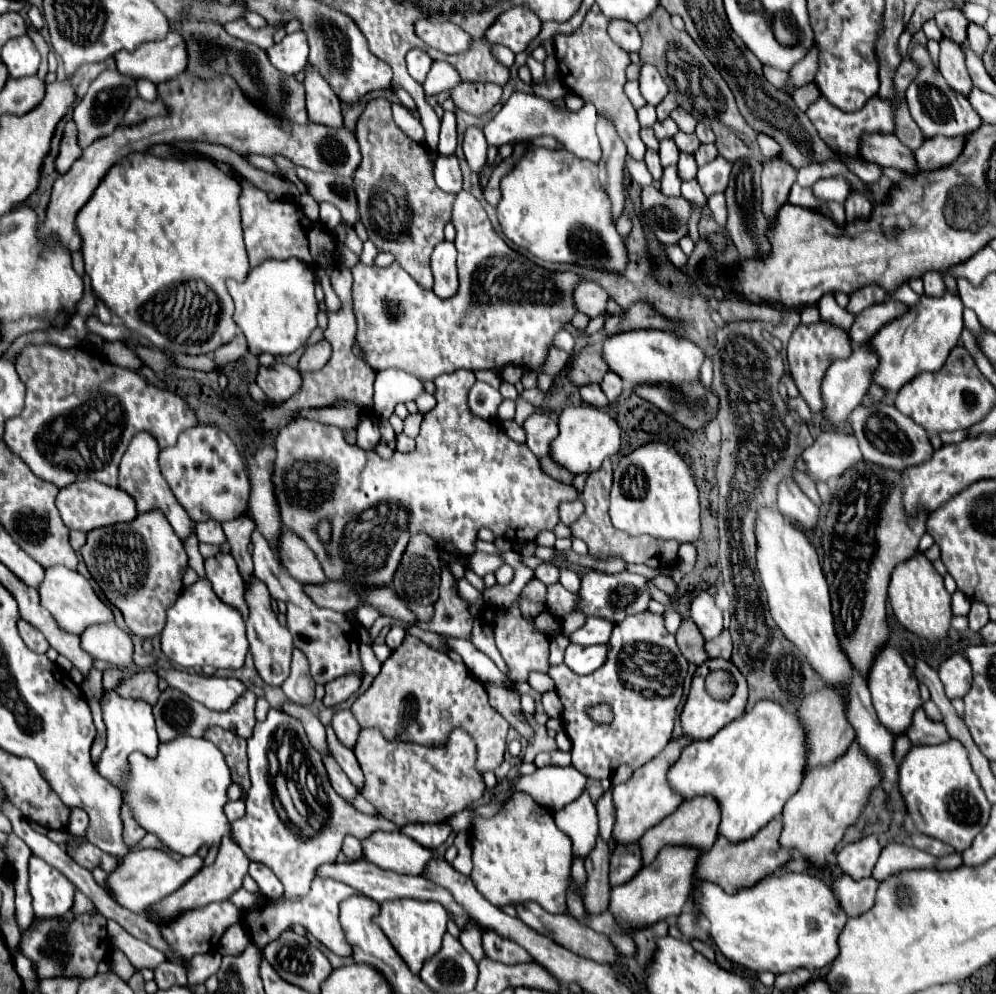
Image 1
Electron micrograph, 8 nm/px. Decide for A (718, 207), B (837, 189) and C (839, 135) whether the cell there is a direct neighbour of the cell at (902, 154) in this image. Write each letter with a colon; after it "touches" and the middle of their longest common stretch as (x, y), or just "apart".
A: apart
B: apart
C: touches (871, 133)

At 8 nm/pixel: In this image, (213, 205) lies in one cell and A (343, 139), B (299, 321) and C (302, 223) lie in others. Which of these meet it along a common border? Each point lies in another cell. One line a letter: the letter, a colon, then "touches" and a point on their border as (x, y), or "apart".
A: touches (96, 188)
B: touches (231, 295)
C: touches (241, 223)

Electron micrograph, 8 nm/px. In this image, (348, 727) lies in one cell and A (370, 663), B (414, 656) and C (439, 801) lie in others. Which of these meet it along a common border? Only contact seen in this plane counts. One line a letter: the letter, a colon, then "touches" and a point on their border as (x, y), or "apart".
A: apart
B: touches (355, 719)
C: touches (356, 738)

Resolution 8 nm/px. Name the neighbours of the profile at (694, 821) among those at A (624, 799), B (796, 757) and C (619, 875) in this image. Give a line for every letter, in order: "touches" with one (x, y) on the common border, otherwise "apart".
A: touches (658, 822)
B: touches (717, 806)
C: touches (640, 853)

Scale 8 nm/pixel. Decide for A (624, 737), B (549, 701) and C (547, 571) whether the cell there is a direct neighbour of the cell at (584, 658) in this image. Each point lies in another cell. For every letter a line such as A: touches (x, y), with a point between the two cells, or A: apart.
A: touches (590, 672)
B: apart
C: apart

